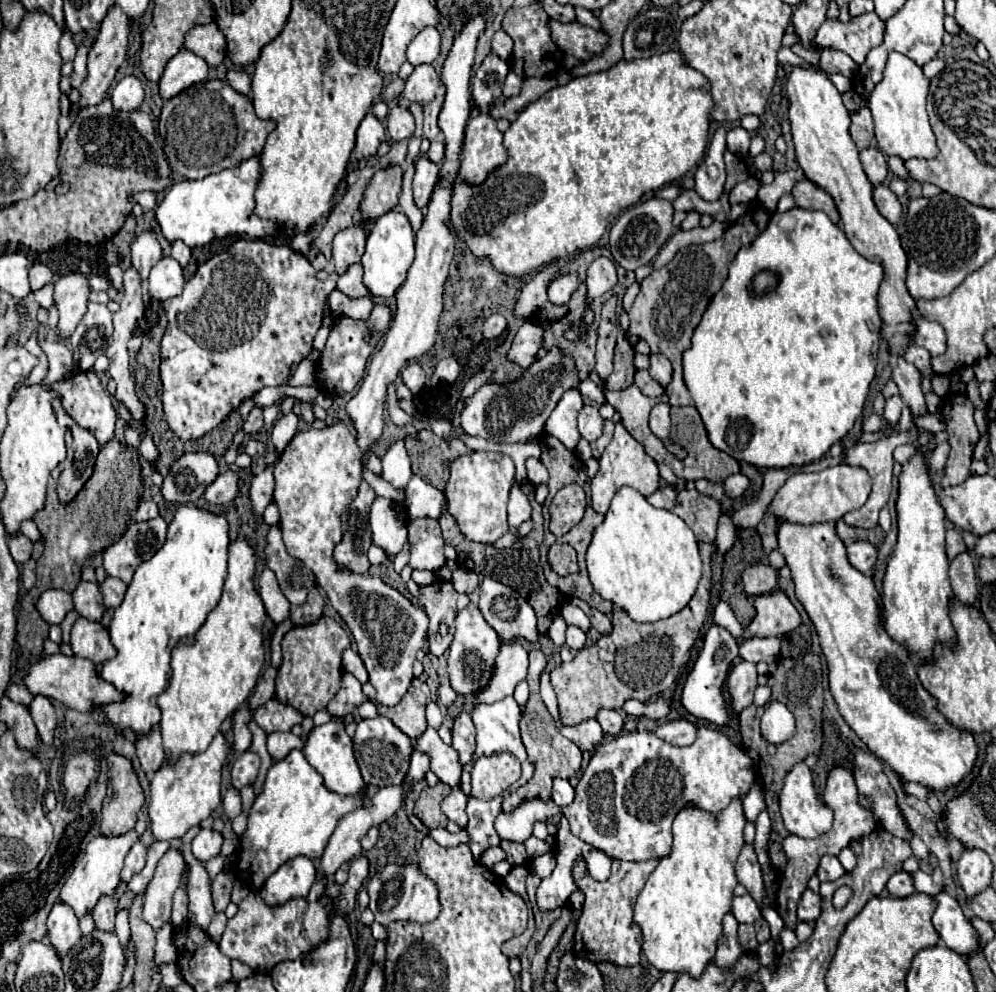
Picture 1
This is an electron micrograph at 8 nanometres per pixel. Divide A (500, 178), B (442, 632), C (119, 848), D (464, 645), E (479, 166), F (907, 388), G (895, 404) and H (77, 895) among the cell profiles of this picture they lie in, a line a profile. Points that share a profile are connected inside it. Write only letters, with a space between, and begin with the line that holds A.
A
B
C H
D
E
F
G

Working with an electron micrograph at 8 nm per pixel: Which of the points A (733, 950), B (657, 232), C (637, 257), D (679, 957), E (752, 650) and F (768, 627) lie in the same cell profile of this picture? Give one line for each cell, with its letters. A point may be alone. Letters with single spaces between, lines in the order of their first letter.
A
B C
D
E
F

